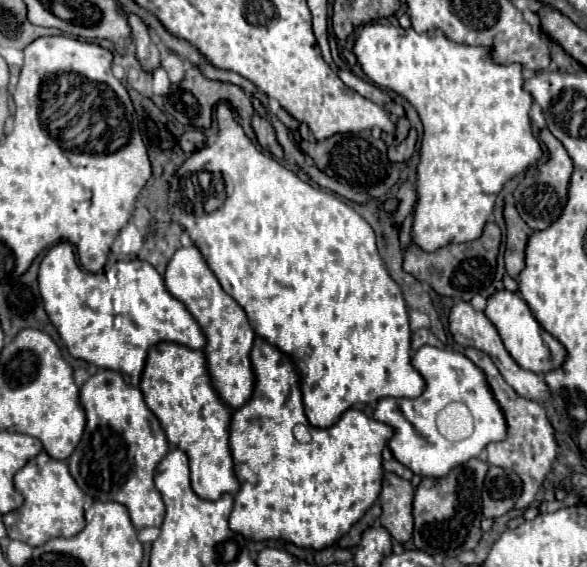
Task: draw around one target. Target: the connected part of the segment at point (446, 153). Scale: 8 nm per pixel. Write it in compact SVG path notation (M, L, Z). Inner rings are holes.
M366 24L354 44L354 54L364 74L376 86L404 96L418 110L424 124L412 240L422 250L434 252L452 242L470 242L480 238L504 184L542 158L540 142L534 138L530 126L530 108L534 100L522 88L522 64L496 64L492 60L492 48L452 42L440 30L418 34L414 28L404 30L390 24Z

